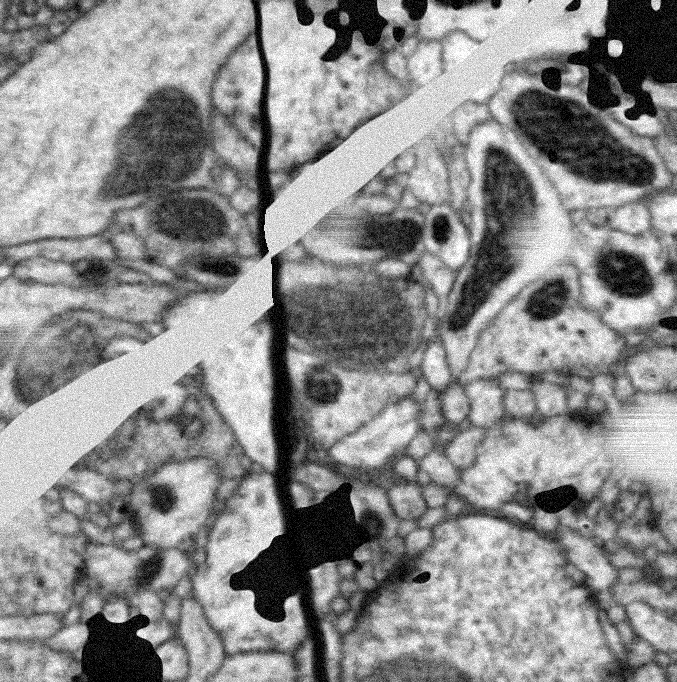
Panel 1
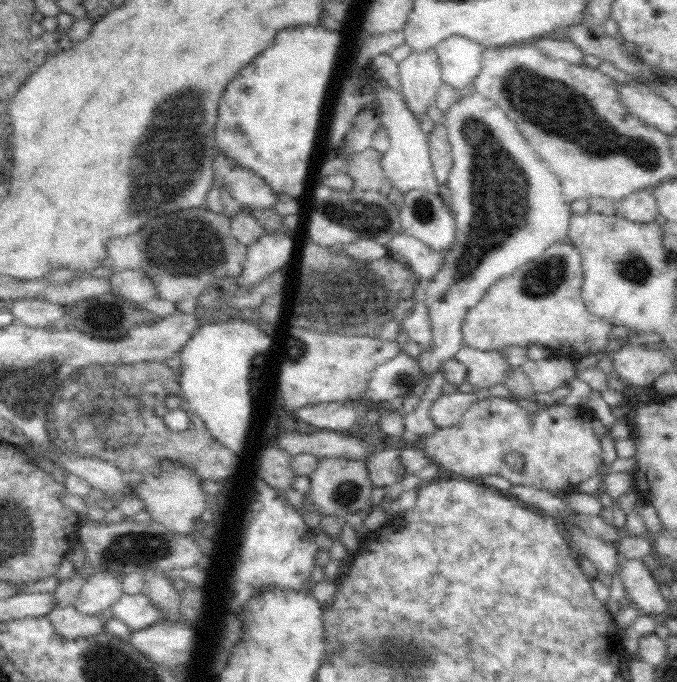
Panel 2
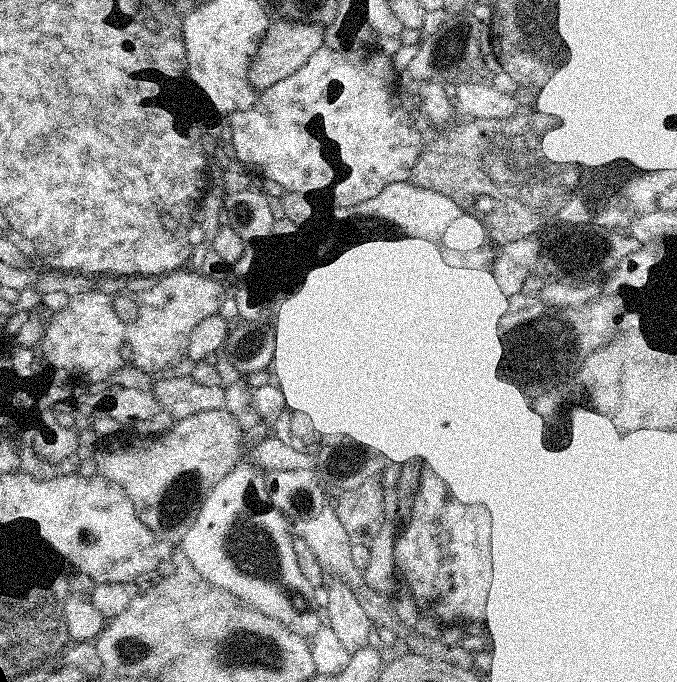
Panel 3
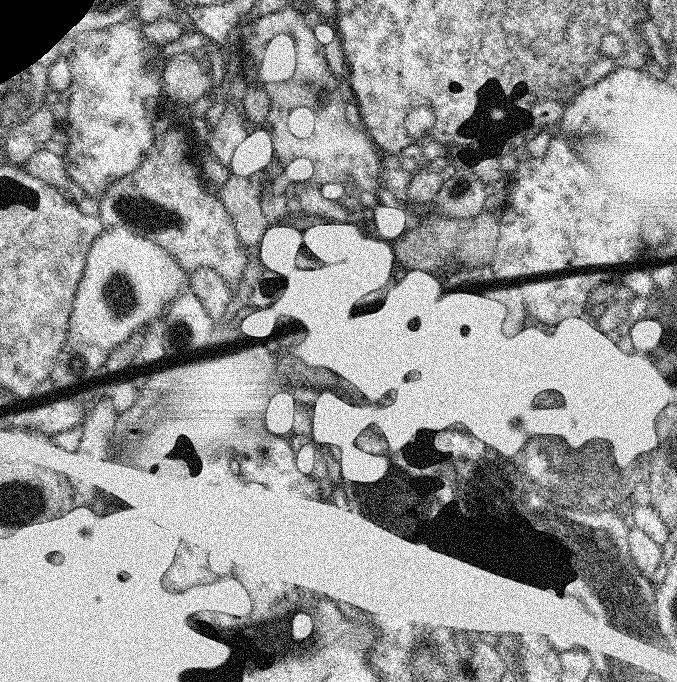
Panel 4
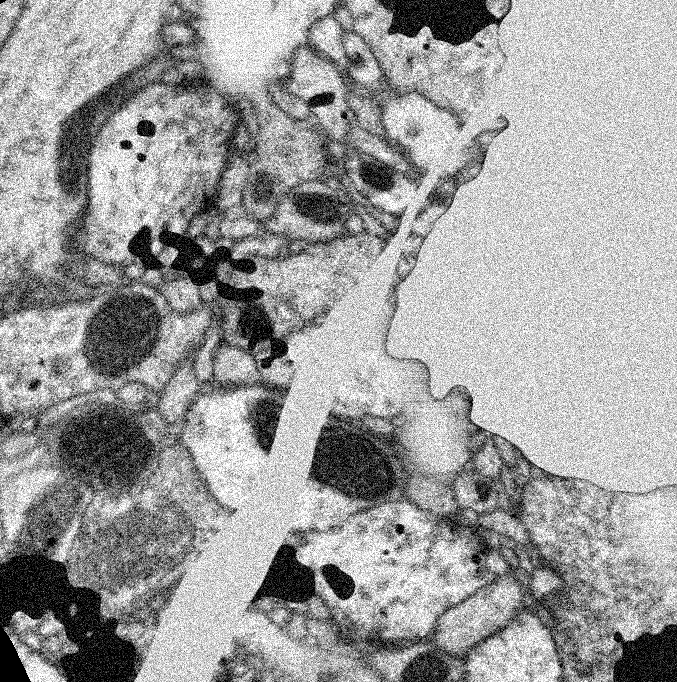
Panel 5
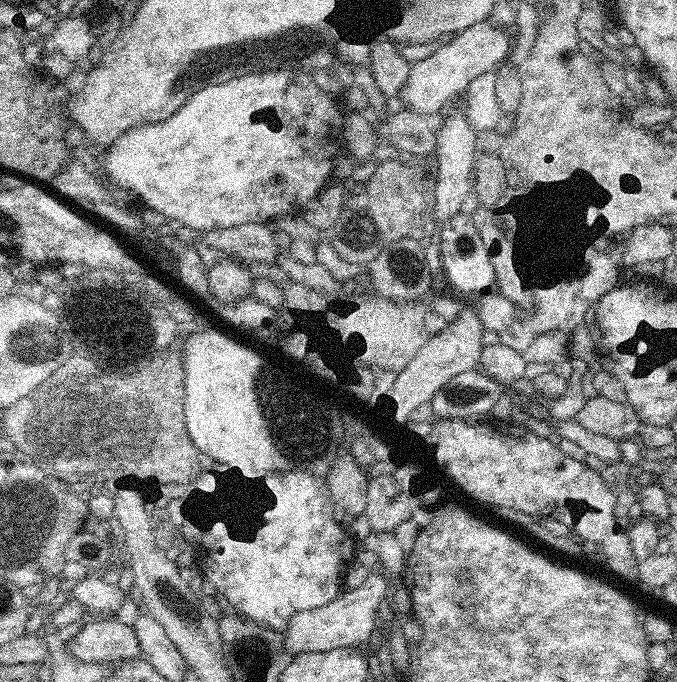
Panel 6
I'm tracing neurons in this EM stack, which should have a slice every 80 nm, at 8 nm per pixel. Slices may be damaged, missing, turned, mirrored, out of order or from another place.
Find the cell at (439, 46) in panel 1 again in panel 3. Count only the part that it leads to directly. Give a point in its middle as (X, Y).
(348, 620)

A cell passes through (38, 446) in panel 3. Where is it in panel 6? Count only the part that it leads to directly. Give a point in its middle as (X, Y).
(616, 419)

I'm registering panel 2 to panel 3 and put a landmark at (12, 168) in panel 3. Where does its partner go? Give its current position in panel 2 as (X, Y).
(569, 637)

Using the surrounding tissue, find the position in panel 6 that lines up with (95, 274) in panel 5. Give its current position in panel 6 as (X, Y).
(135, 199)

